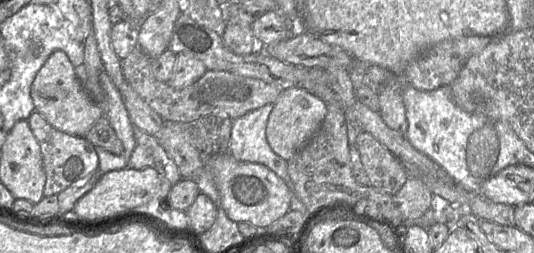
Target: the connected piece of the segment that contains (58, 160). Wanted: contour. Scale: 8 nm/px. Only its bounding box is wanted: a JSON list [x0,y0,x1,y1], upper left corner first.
[27,111,98,197]

